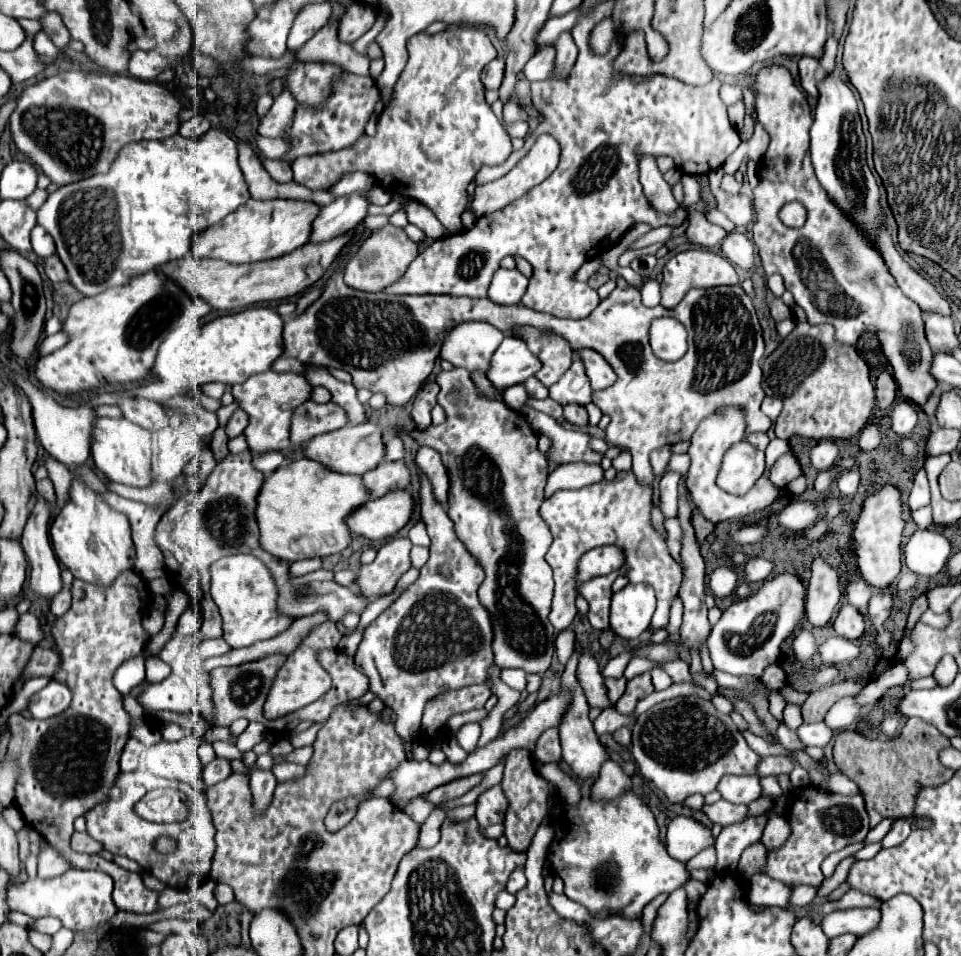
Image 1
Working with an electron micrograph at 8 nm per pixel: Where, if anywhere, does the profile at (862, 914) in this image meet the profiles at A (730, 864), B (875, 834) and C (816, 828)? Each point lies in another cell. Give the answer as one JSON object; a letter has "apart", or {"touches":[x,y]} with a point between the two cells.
{"A":"apart","B":"apart","C":"apart"}

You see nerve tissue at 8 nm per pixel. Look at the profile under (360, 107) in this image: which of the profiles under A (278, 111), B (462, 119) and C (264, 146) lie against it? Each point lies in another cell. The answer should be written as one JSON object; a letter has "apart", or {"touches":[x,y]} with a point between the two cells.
{"A":{"touches":[290,120]},"B":{"touches":[328,151]},"C":{"touches":[288,149]}}

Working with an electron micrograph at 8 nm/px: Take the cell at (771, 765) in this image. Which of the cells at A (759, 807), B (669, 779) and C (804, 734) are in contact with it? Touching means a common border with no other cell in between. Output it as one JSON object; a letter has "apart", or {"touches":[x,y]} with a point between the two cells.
{"A":"apart","B":{"touches":[756,765]},"C":"apart"}

